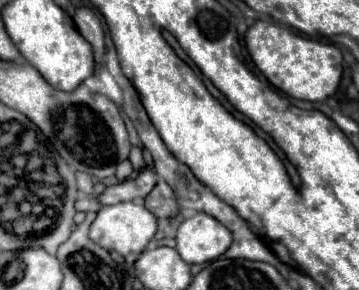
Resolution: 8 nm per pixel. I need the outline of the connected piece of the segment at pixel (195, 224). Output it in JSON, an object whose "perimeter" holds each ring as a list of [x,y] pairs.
{"perimeter":[[[197,212],[177,228],[177,252],[187,264],[203,264],[219,258],[233,242],[231,232],[213,216]]]}

